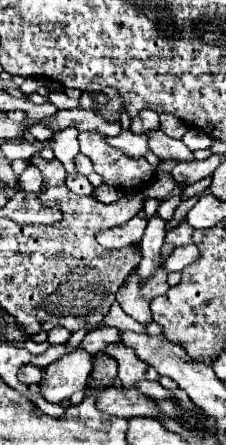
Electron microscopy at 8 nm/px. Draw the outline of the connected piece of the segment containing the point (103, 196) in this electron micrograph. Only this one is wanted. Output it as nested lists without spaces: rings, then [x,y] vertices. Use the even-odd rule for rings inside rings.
[[[103,184],[103,186],[99,186],[99,188],[93,190],[93,198],[97,198],[99,202],[105,202],[105,204],[107,202],[115,202],[119,198],[119,190]]]

